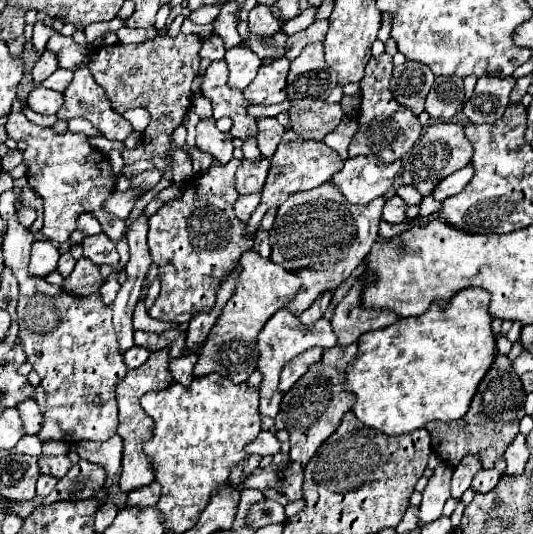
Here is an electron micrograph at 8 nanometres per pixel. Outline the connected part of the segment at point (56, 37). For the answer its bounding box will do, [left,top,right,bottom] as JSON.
[46,33,73,53]

